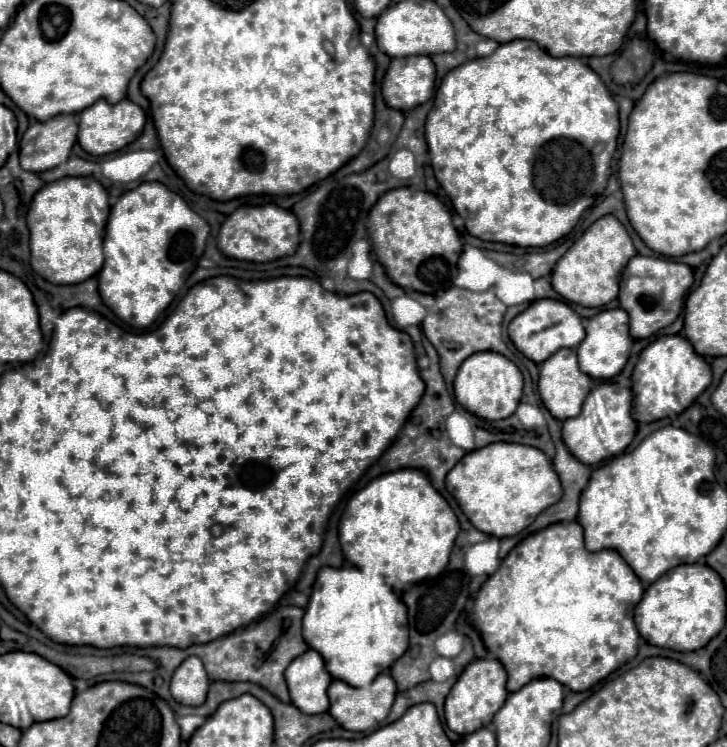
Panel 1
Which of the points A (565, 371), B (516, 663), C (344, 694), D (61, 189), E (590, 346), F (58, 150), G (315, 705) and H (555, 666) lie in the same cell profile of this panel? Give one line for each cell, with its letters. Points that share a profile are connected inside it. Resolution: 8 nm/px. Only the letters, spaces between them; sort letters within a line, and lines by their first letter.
A
B H
C
D
E
F
G

